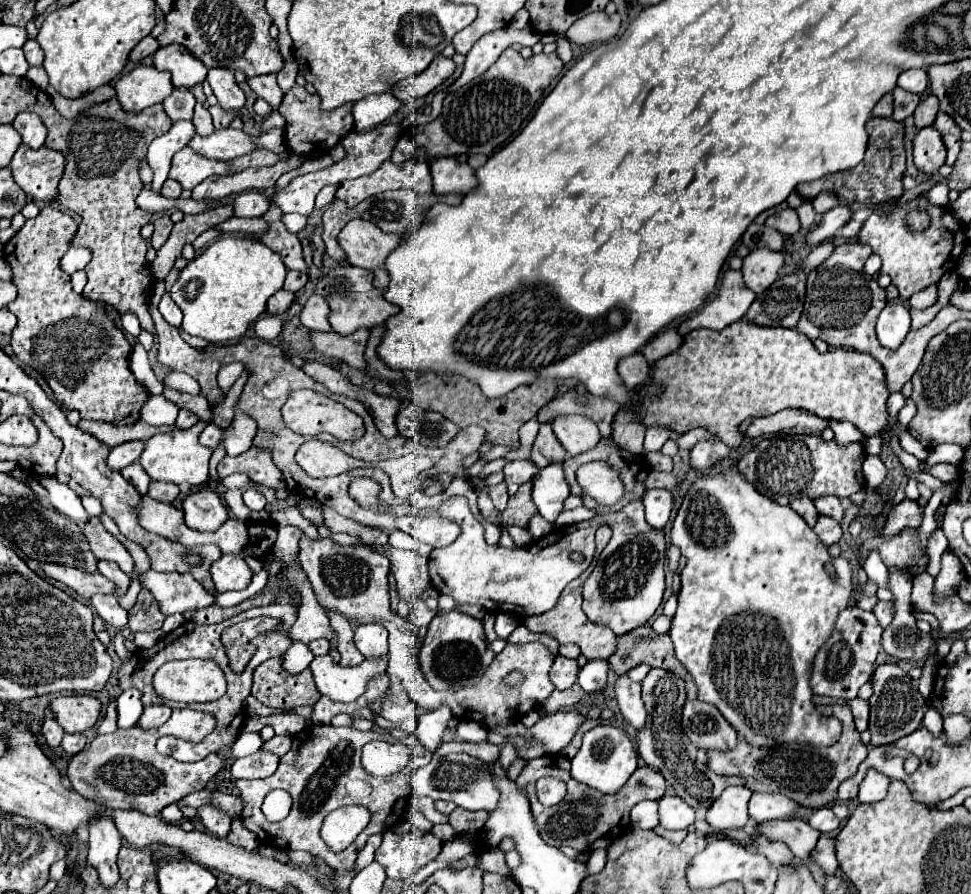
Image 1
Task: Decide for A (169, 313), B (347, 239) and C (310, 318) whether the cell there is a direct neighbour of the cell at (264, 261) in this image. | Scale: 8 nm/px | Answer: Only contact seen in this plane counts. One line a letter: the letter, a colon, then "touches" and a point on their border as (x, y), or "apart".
A: touches (177, 306)
B: apart
C: apart

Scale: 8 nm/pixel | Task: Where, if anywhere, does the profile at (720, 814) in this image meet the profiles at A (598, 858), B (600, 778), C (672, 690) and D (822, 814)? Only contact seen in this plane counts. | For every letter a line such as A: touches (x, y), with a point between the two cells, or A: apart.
A: apart
B: apart
C: touches (719, 796)
D: apart

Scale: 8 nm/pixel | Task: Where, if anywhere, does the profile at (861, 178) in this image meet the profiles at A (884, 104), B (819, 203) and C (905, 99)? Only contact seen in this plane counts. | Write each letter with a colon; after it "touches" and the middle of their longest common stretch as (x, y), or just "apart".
A: touches (881, 116)
B: touches (830, 191)
C: touches (897, 120)

